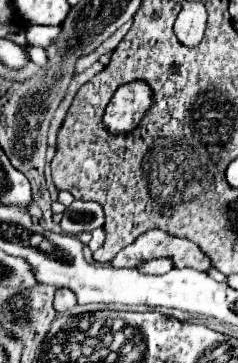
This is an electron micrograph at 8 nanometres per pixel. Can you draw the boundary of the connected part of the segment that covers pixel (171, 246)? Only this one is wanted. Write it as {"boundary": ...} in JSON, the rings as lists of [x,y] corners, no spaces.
{"boundary":[[[152,229],[140,235],[138,241],[124,247],[116,255],[114,263],[120,267],[136,269],[140,263],[160,259],[160,257],[172,259],[172,265],[176,269],[190,267],[196,271],[208,271],[212,267],[212,261],[202,249],[198,249],[196,243],[182,237],[174,237],[160,229]]]}

